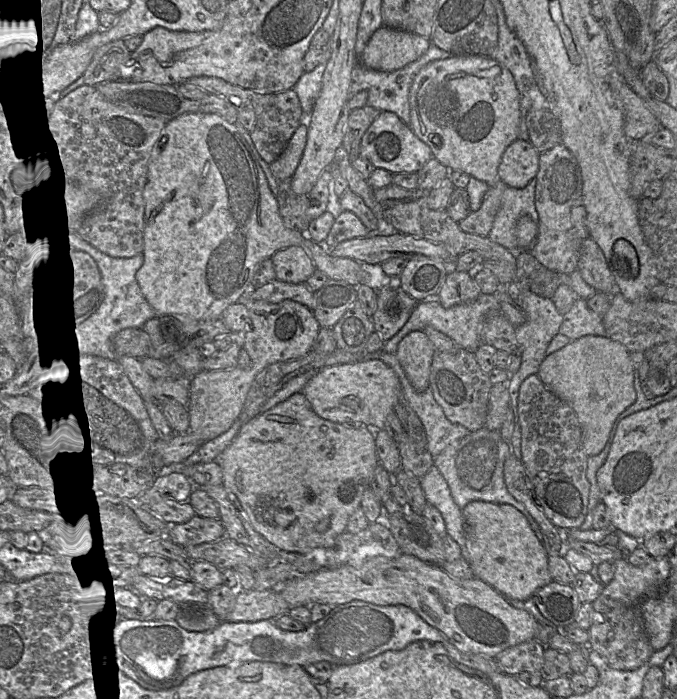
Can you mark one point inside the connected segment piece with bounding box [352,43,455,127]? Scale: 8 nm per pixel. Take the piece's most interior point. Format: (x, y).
(387, 91)

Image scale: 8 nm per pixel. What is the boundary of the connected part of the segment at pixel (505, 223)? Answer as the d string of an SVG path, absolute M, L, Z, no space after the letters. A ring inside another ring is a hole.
M535 178L523 189L508 186L502 197L502 206L496 215L489 238L510 251L518 249L516 225L523 215L529 215L539 224L535 207Z

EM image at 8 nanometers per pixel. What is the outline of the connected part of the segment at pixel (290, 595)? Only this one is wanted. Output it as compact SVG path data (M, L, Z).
M402 553L396 558L376 556L360 567L344 564L294 578L281 586L280 593L290 609L327 603L332 606L361 600L379 606L404 605L414 610L430 626L442 632L449 642L462 653L496 657L509 647L538 639L539 623L527 611L512 606L506 597L489 584L473 577L462 580L450 576L442 567L426 563L417 557Z

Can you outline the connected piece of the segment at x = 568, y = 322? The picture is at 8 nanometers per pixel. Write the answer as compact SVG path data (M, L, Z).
M577 300L570 311L563 315L559 333L570 342L584 336L606 337L602 316L591 311L586 300Z

